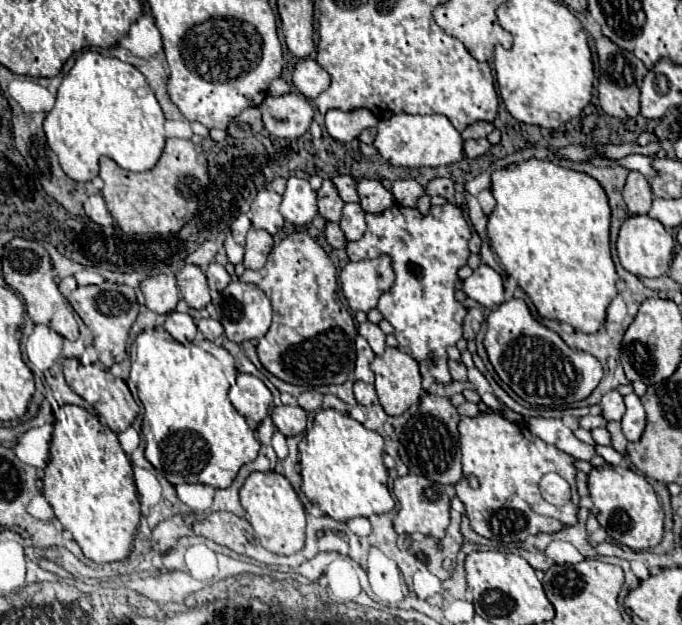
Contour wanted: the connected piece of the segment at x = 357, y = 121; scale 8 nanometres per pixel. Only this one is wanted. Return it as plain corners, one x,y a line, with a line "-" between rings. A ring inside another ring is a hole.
330,109
326,113
326,131
336,141
354,141
362,129
376,127
378,119
368,109

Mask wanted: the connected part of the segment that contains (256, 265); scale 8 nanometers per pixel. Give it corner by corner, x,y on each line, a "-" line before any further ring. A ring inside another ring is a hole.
250,229
250,233
246,235
246,255
244,255
244,267
248,269
260,269
270,251
272,251
274,239
270,233
262,231
262,229

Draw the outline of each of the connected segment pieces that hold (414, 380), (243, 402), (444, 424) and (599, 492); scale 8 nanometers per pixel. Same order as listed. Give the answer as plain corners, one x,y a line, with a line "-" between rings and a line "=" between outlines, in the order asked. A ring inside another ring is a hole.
386,347
386,351
372,361
372,371
376,373
376,393
380,405
388,415
402,415
410,405
418,403
422,395
422,377
418,371
418,363
410,355
402,353
396,347
=
240,373
236,377
236,385
229,390
228,399
236,407
236,411
246,417
248,425
256,429
268,415
272,393
258,377
=
422,397
418,413
414,413
402,435
400,435
400,459
410,469
410,473
428,477
442,485
454,485
462,479
460,449
458,449
458,421
460,415
450,399
444,397
=
604,465
600,469
594,467
592,473
588,475
588,489
594,501
592,511
596,513
598,523
608,531
608,535
614,541
634,551
656,547
662,541
664,511
662,505
658,503
654,487
646,481
646,477
624,467
612,467
612,465

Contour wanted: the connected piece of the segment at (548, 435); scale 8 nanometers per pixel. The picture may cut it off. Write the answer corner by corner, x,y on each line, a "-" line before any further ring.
530,417
528,419
528,429
540,437
546,443
556,445
558,449
562,449
564,453
570,453
576,459
584,459
590,461
596,451
594,447
582,443
580,439
574,437
574,433
560,421
560,419
544,419
544,417

